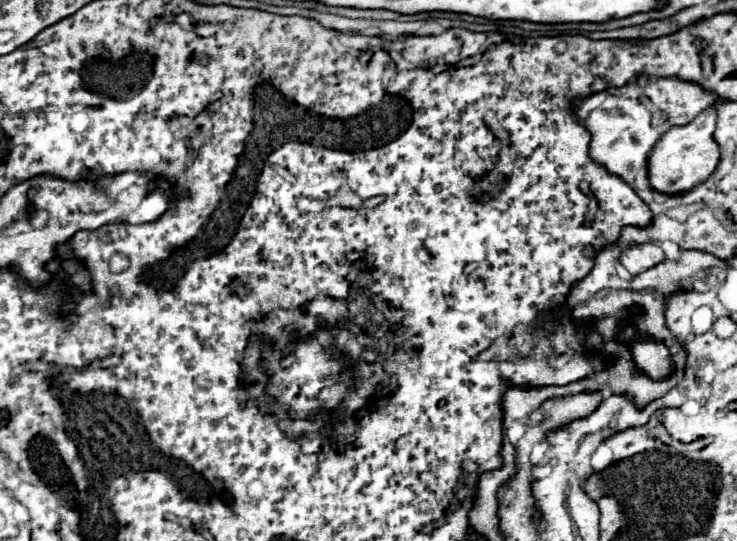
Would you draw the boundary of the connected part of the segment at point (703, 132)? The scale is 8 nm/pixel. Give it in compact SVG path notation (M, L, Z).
M707 109L689 124L671 127L667 133L659 137L647 161L649 183L653 185L655 191L665 195L681 195L681 193L693 191L697 185L709 179L721 155L719 146L713 139L716 122L715 109Z

